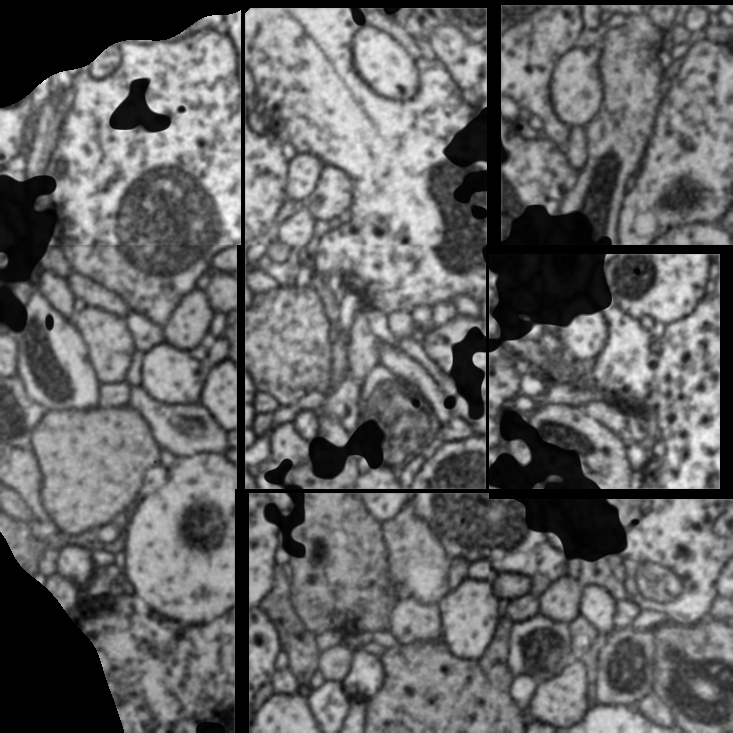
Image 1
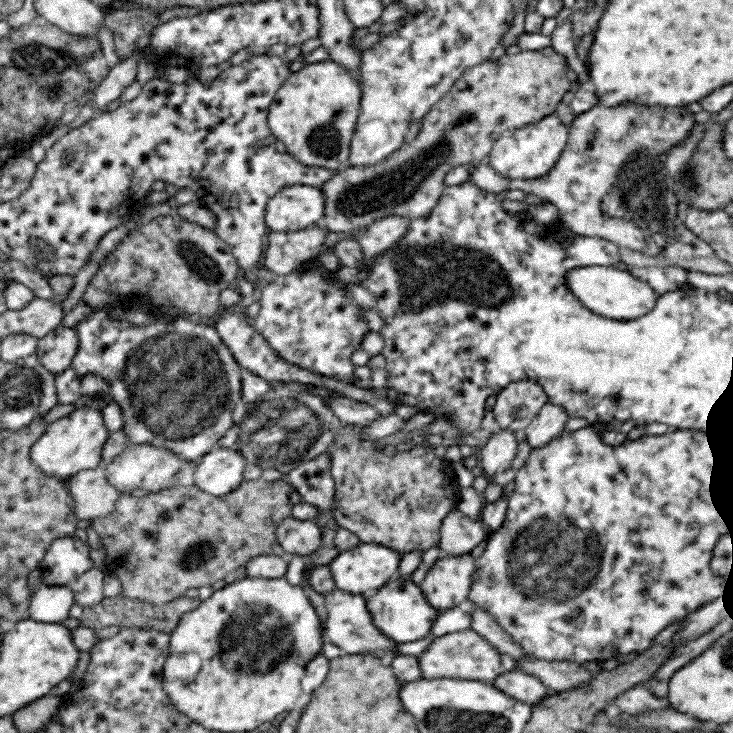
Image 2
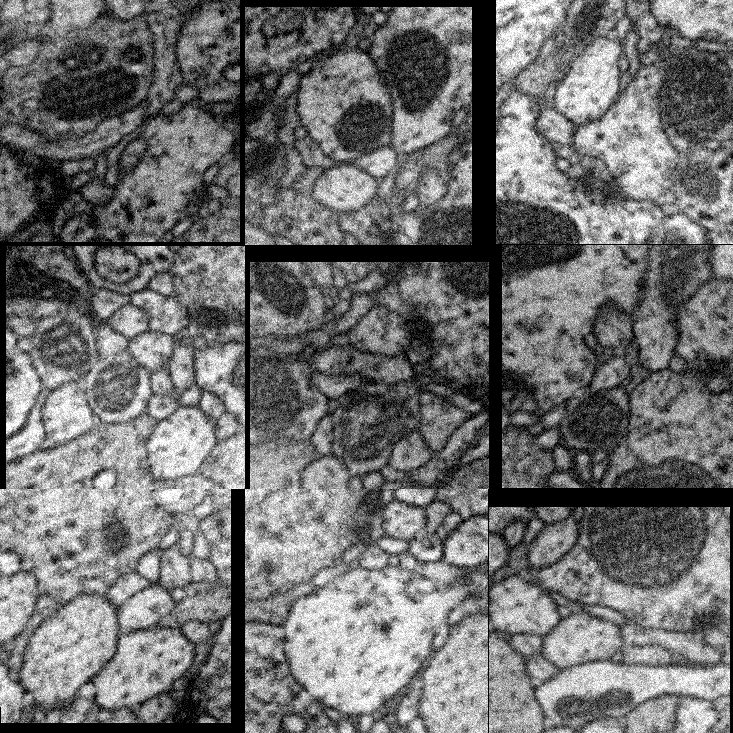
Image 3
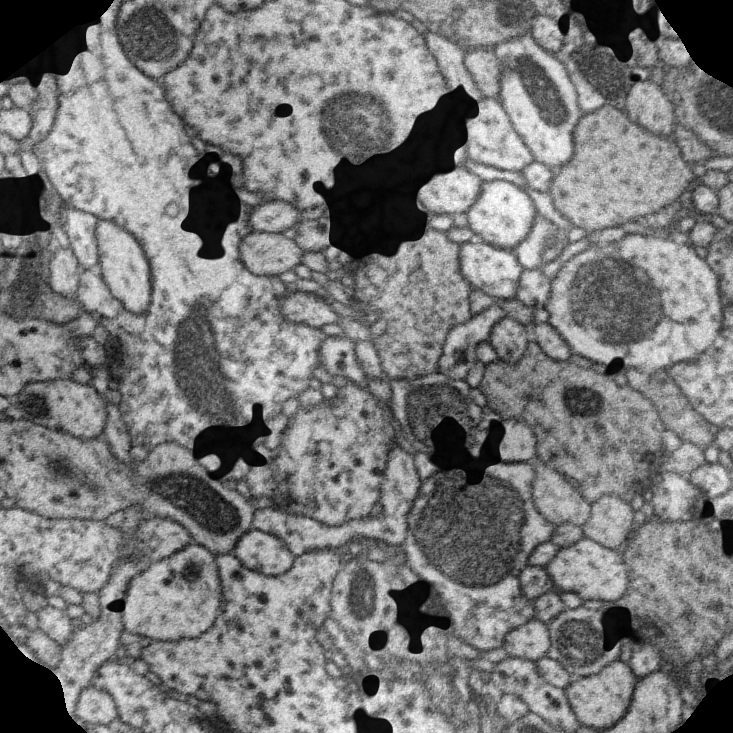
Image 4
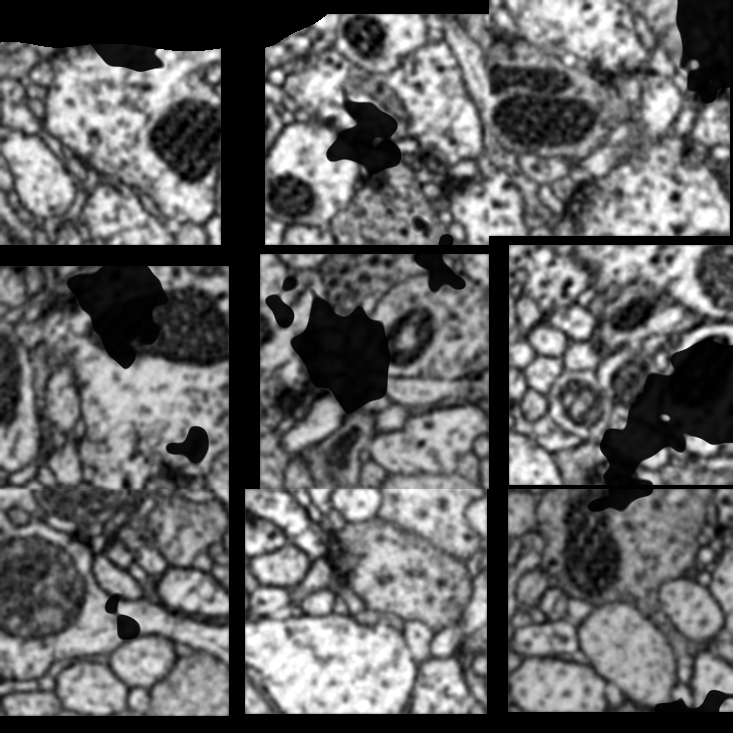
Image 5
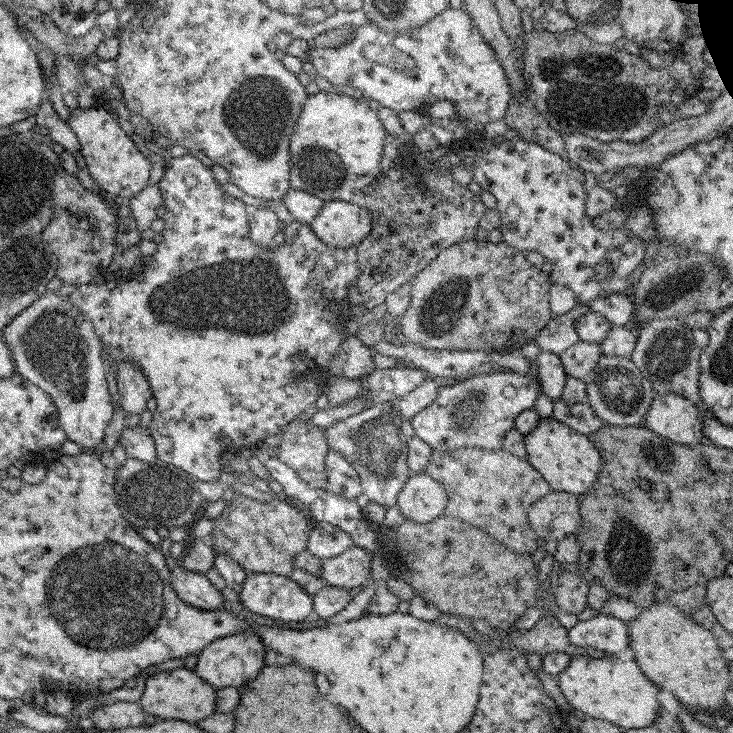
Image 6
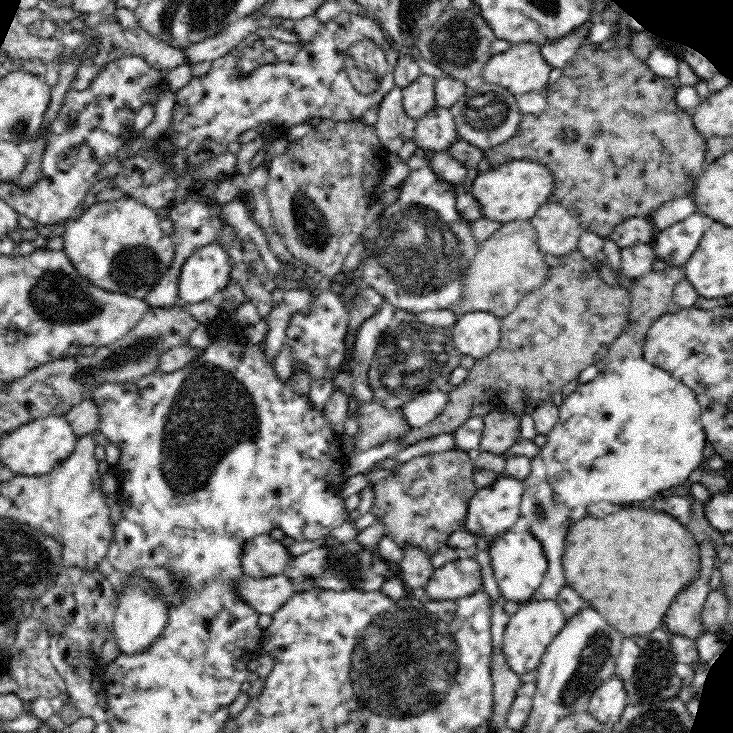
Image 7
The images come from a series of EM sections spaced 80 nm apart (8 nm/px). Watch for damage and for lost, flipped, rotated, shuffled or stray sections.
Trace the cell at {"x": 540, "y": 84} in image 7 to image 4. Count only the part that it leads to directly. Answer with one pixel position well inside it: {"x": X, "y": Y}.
{"x": 598, "y": 700}

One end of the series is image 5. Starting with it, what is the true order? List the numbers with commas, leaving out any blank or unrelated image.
5, 6, 3, 7, 1, 2, 4

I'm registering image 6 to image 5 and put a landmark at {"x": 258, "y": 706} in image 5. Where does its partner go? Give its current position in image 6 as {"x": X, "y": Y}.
{"x": 324, "y": 711}

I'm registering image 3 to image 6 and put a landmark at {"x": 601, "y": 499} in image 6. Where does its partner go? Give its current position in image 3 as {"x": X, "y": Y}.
{"x": 152, "y": 487}

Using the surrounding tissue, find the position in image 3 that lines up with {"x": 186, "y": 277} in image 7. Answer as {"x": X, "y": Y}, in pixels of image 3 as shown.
{"x": 351, "y": 177}

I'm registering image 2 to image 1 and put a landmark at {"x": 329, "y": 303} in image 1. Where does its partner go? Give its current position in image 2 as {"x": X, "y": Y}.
{"x": 417, "y": 443}

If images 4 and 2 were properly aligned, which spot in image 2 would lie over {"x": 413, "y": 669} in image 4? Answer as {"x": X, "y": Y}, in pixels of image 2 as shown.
{"x": 105, "y": 249}

